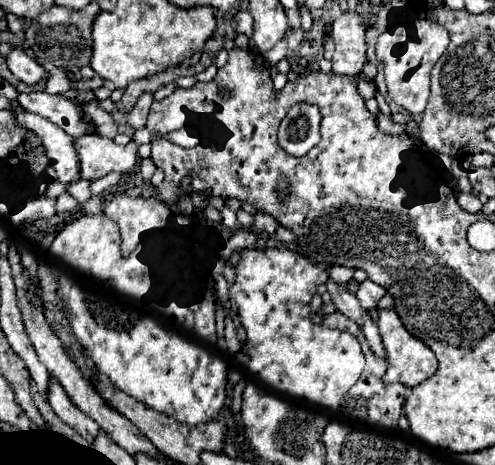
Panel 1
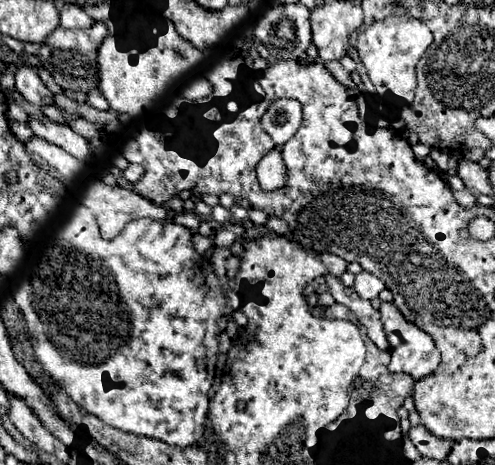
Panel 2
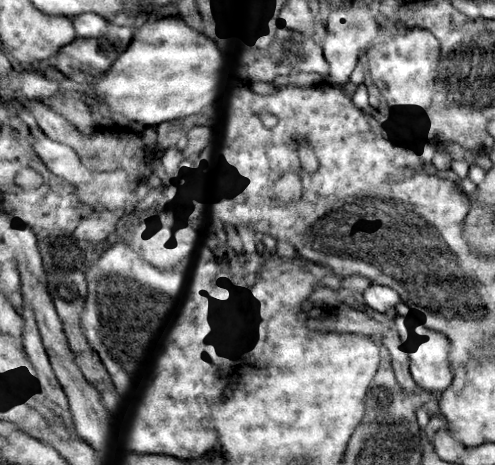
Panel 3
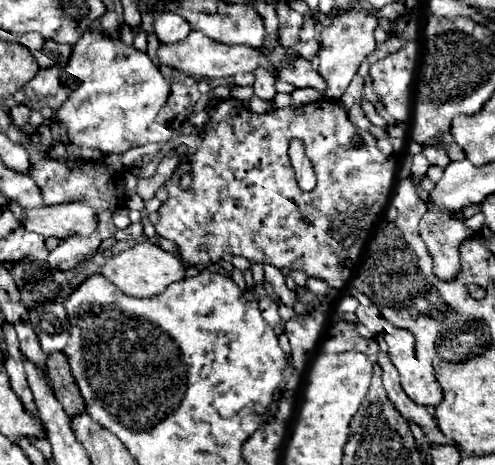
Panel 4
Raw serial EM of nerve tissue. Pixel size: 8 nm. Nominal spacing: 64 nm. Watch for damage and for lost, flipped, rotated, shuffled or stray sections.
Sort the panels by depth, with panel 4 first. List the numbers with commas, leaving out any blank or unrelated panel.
4, 3, 2, 1

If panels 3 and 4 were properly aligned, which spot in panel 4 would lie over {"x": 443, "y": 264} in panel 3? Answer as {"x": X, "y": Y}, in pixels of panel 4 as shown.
{"x": 405, "y": 263}

